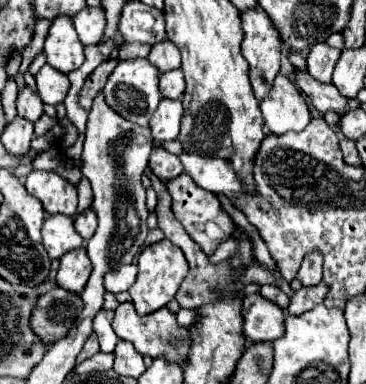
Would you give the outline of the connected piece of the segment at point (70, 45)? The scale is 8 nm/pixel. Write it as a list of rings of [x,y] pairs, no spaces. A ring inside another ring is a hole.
[[[57,16],[51,22],[49,34],[45,38],[45,54],[47,54],[47,64],[51,64],[63,74],[83,64],[85,60],[83,44],[79,42],[73,20],[69,16]]]

